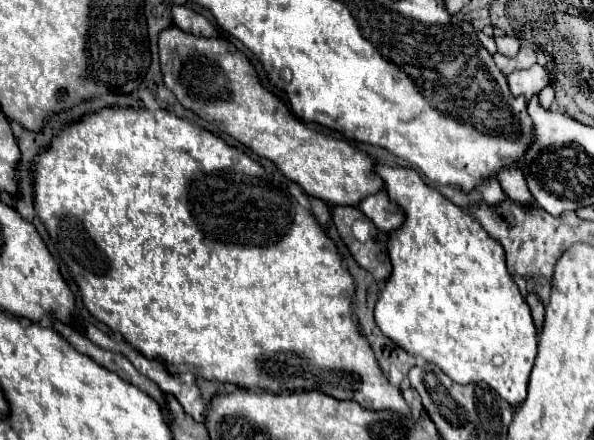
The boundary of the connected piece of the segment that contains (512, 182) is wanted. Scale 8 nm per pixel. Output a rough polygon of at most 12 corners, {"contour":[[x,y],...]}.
{"contour":[[518,165],[498,171],[504,193],[520,205],[532,195]]}

